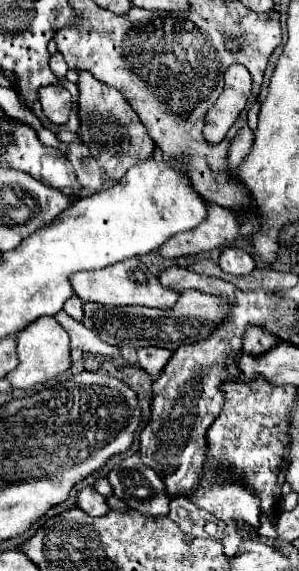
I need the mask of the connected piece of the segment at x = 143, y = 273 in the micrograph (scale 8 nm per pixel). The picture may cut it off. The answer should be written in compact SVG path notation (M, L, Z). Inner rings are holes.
M139 257L123 259L111 267L99 269L99 271L79 271L71 275L71 287L73 291L83 299L83 301L95 301L103 305L143 305L143 307L155 307L155 309L165 309L173 307L175 301L179 299L179 293L163 287L159 279L141 263Z

